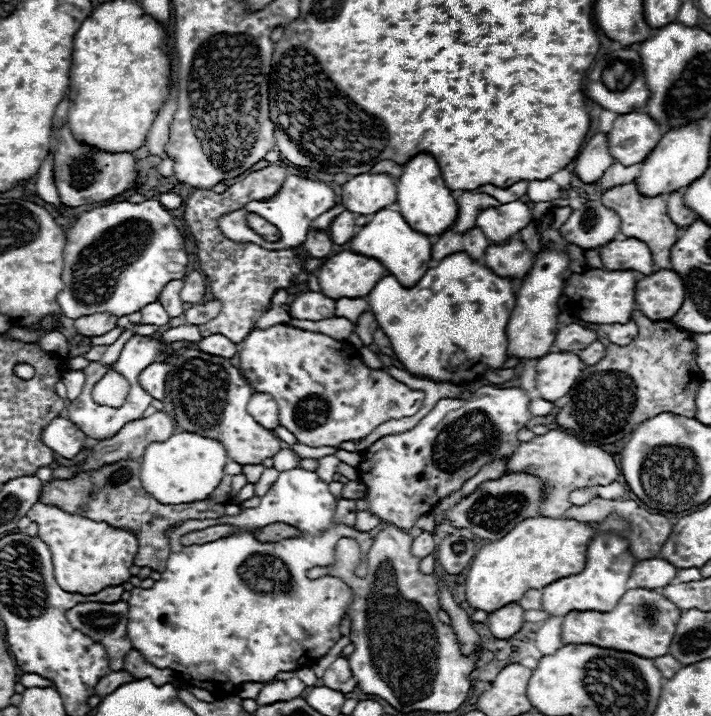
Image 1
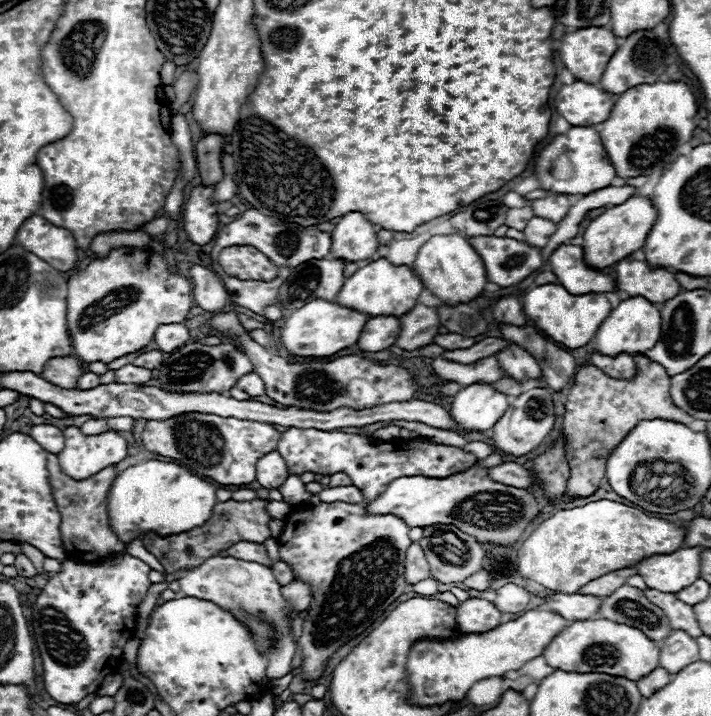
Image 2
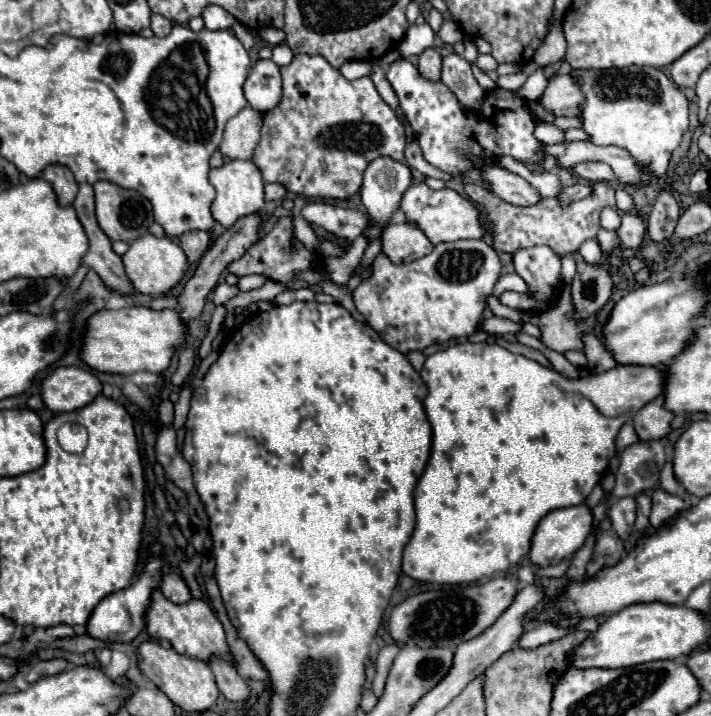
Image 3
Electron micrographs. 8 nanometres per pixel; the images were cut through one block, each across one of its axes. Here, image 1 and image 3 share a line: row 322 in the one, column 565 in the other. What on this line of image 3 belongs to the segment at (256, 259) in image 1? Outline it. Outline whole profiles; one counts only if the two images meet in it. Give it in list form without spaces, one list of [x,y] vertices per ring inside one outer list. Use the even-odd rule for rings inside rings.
[[[604,182],[594,184],[592,196],[578,202],[570,202],[570,206],[562,206],[558,198],[544,198],[536,206],[522,208],[496,198],[496,194],[476,184],[466,184],[466,194],[470,200],[478,202],[488,212],[488,220],[492,222],[494,228],[494,248],[498,252],[508,254],[514,254],[518,248],[524,246],[540,246],[540,244],[550,246],[558,256],[572,254],[580,248],[584,240],[596,238],[600,228],[600,210],[604,206],[612,206],[614,202],[614,190]]]

